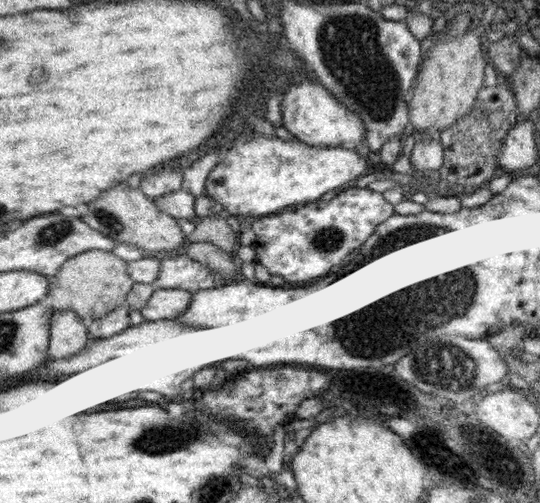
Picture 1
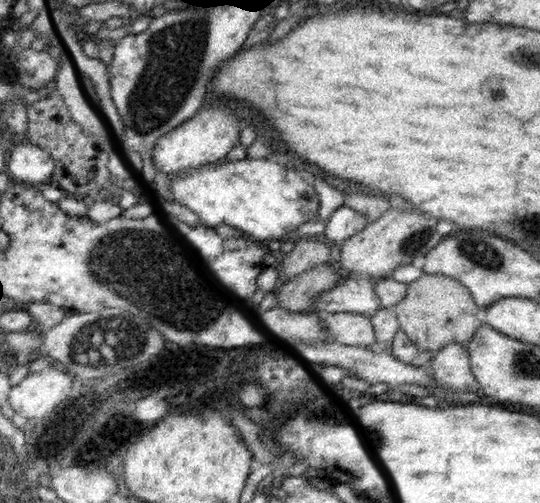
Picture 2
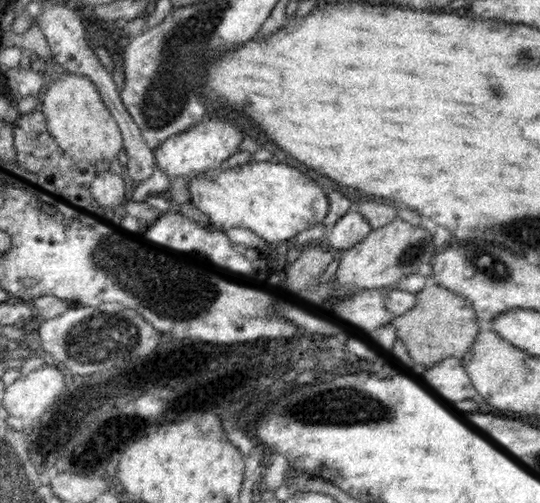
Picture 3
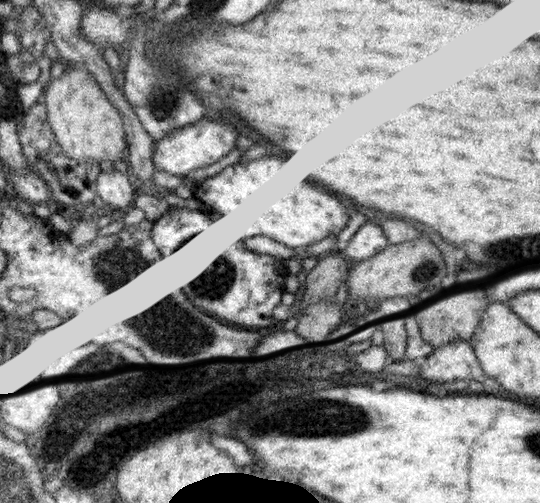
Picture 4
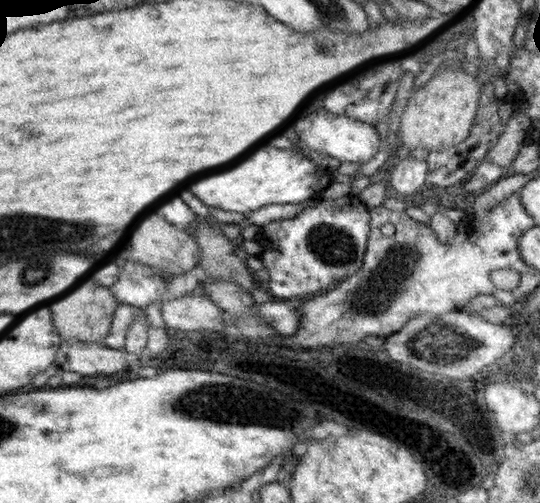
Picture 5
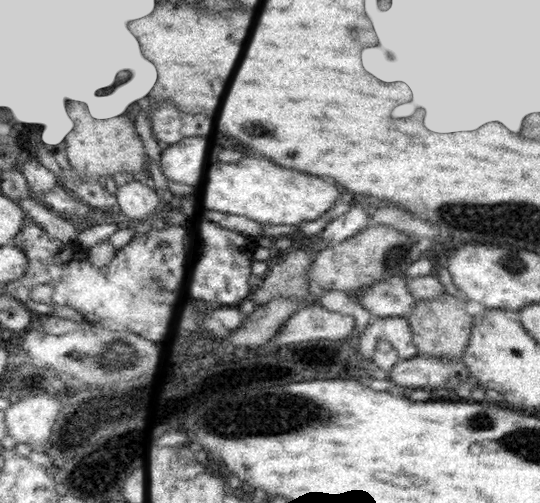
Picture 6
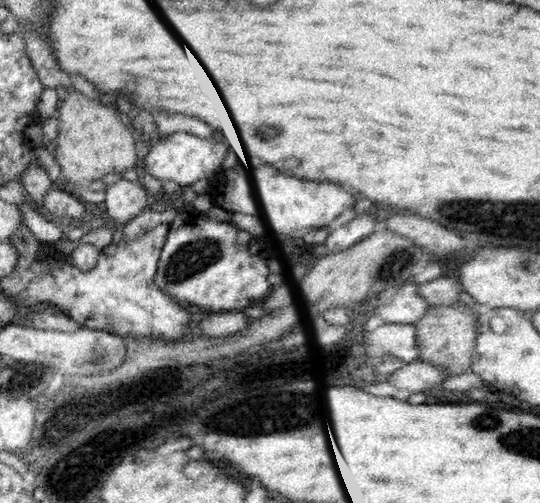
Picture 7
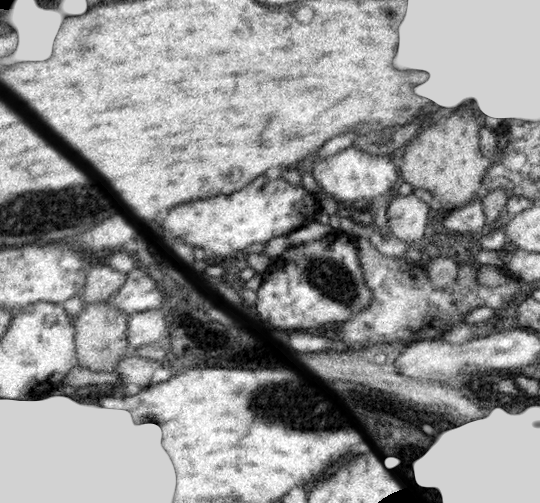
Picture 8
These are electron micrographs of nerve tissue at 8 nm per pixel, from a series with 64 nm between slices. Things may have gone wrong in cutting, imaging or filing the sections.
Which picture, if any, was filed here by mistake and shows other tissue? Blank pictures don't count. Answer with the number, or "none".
none

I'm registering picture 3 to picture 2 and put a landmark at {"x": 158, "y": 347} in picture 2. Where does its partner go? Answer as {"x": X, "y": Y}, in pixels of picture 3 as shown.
{"x": 152, "y": 342}

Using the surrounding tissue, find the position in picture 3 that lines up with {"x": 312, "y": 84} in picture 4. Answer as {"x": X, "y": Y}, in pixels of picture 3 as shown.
{"x": 313, "y": 97}

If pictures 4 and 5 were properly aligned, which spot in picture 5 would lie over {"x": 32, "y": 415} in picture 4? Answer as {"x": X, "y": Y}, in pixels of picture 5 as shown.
{"x": 509, "y": 413}

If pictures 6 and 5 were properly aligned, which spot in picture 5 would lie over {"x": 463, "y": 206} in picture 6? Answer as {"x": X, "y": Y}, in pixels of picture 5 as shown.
{"x": 77, "y": 220}

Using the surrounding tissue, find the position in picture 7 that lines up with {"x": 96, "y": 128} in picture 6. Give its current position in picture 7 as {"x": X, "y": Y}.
{"x": 91, "y": 123}

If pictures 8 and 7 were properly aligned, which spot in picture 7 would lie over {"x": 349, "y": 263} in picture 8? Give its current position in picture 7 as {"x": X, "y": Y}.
{"x": 172, "y": 248}

